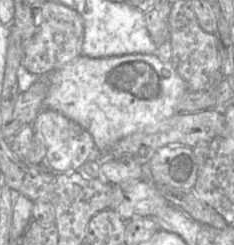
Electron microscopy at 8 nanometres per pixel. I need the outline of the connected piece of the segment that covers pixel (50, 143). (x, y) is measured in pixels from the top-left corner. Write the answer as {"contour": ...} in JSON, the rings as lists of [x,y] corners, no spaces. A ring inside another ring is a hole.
{"contour":[[[42,109],[32,127],[42,136],[49,170],[74,172],[91,159],[95,147],[91,134],[60,112]]]}

